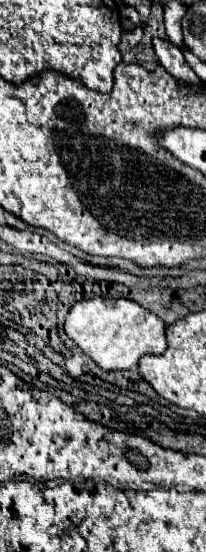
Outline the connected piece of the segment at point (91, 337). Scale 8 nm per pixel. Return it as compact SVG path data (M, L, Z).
M86 298L76 302L64 322L66 334L104 370L128 370L144 354L162 354L166 350L166 326L154 312L128 298Z

